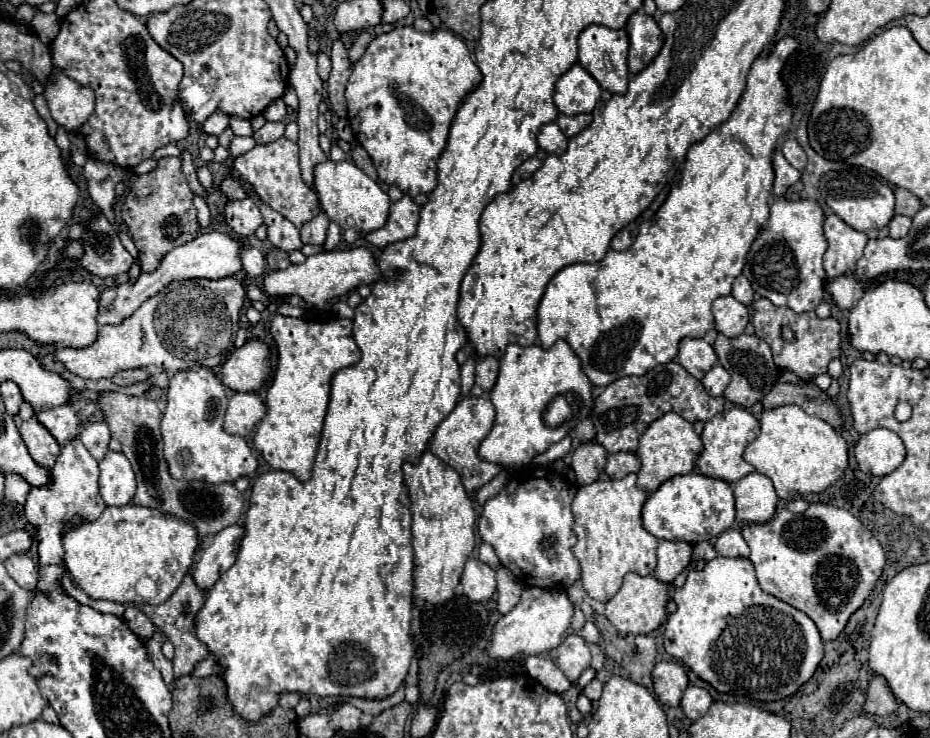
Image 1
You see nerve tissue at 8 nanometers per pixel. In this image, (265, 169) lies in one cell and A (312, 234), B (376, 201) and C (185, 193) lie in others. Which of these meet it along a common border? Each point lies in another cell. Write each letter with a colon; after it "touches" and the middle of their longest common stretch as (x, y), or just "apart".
A: touches (310, 219)
B: touches (317, 199)
C: apart

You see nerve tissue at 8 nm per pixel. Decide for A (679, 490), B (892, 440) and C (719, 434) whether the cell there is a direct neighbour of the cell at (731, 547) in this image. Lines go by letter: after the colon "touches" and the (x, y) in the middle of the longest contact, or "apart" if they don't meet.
A: touches (723, 530)
B: apart
C: apart

